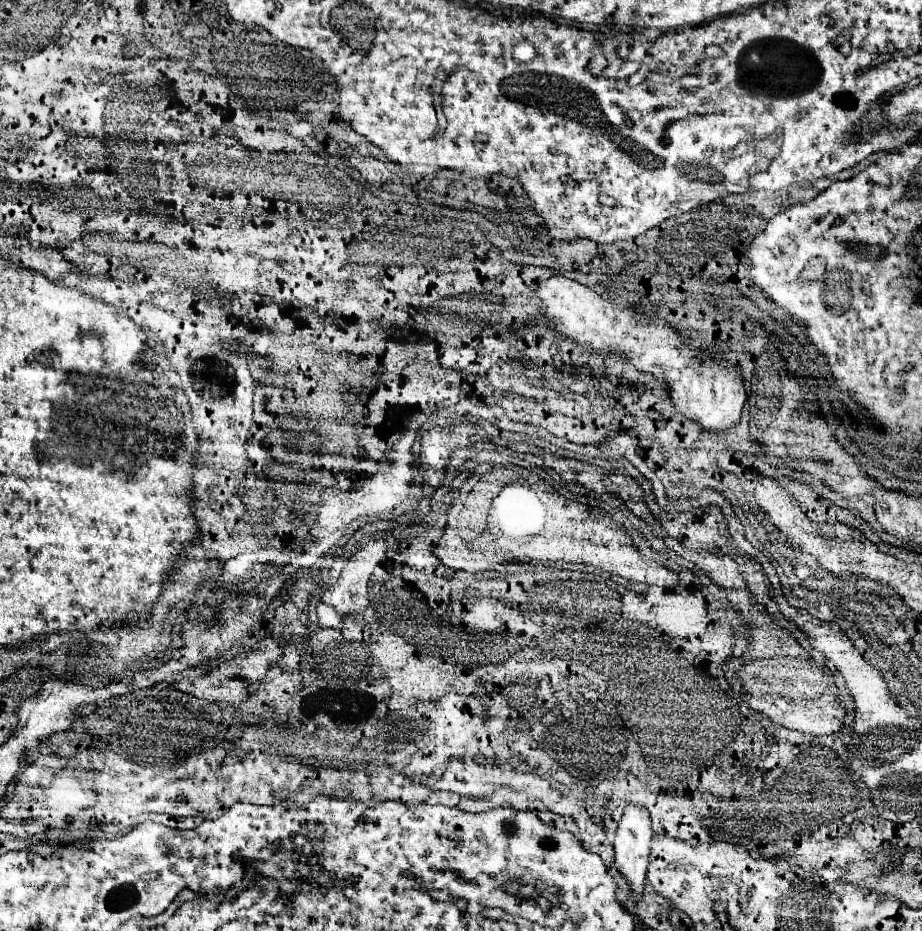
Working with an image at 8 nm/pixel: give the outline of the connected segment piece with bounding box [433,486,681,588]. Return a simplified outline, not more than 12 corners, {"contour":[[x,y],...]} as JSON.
{"contour":[[443,496],[449,568],[571,562],[675,588],[609,512],[561,496]]}

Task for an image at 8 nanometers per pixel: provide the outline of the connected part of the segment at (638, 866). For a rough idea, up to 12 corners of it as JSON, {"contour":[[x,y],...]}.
{"contour":[[629,804],[615,834],[615,866],[633,896],[645,884],[653,828]]}

